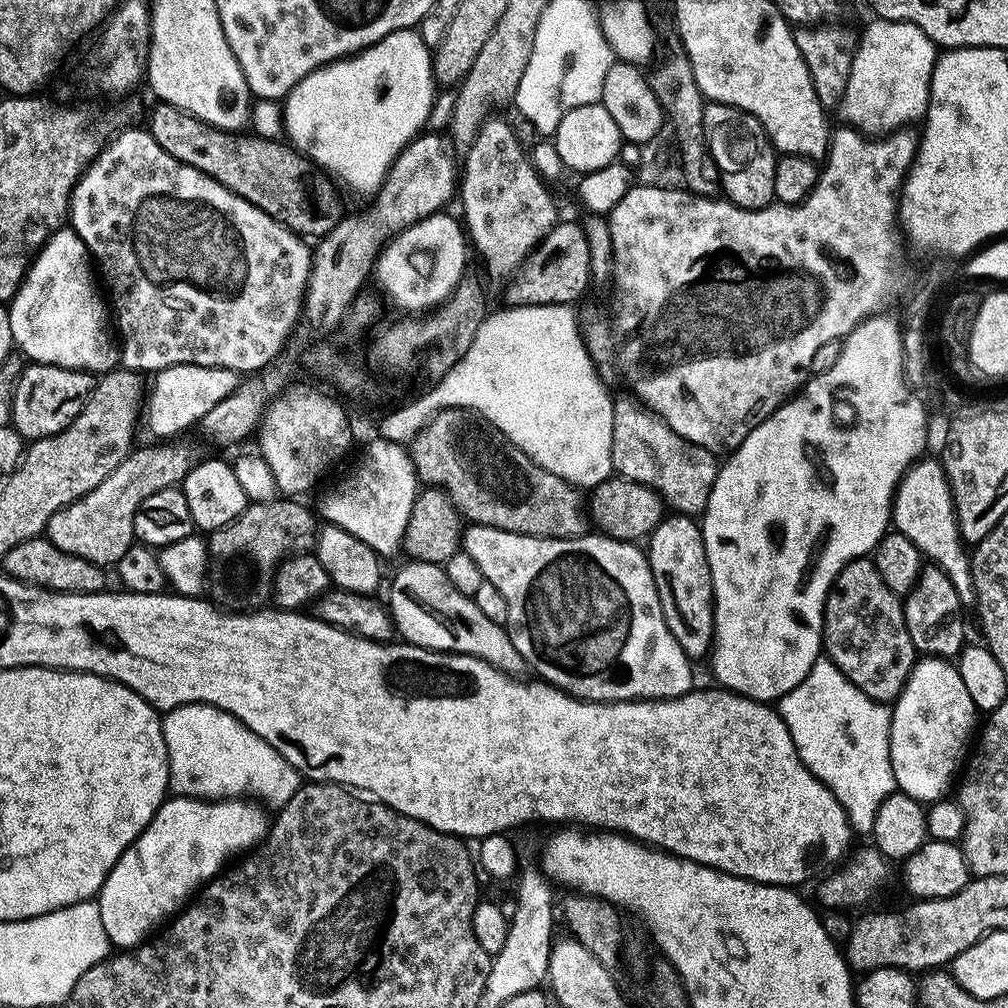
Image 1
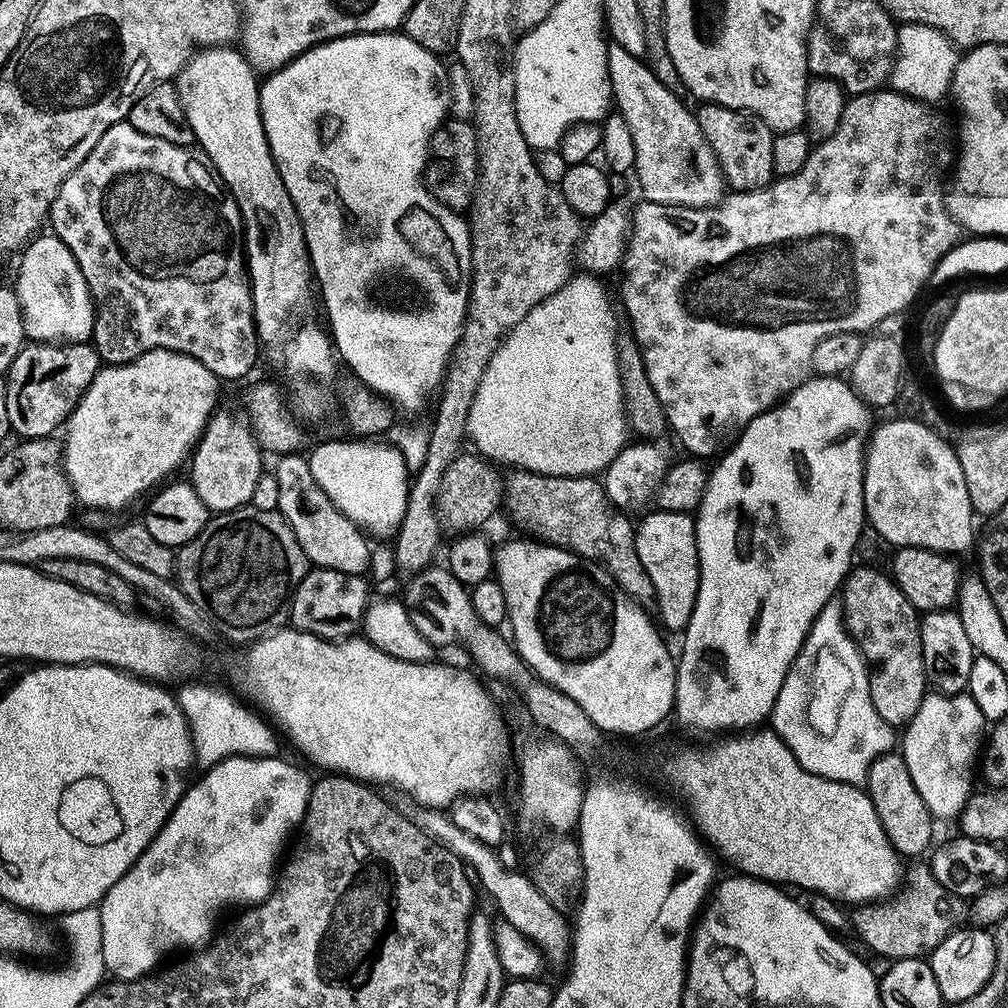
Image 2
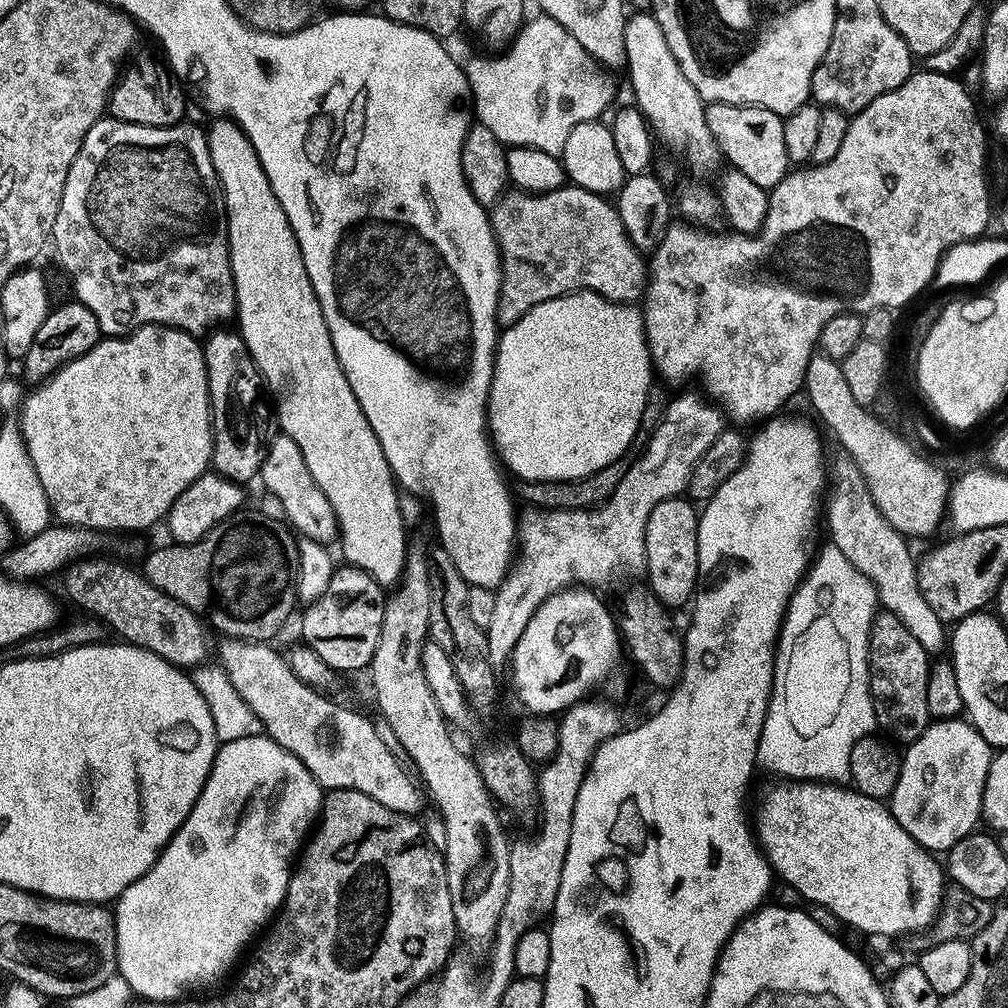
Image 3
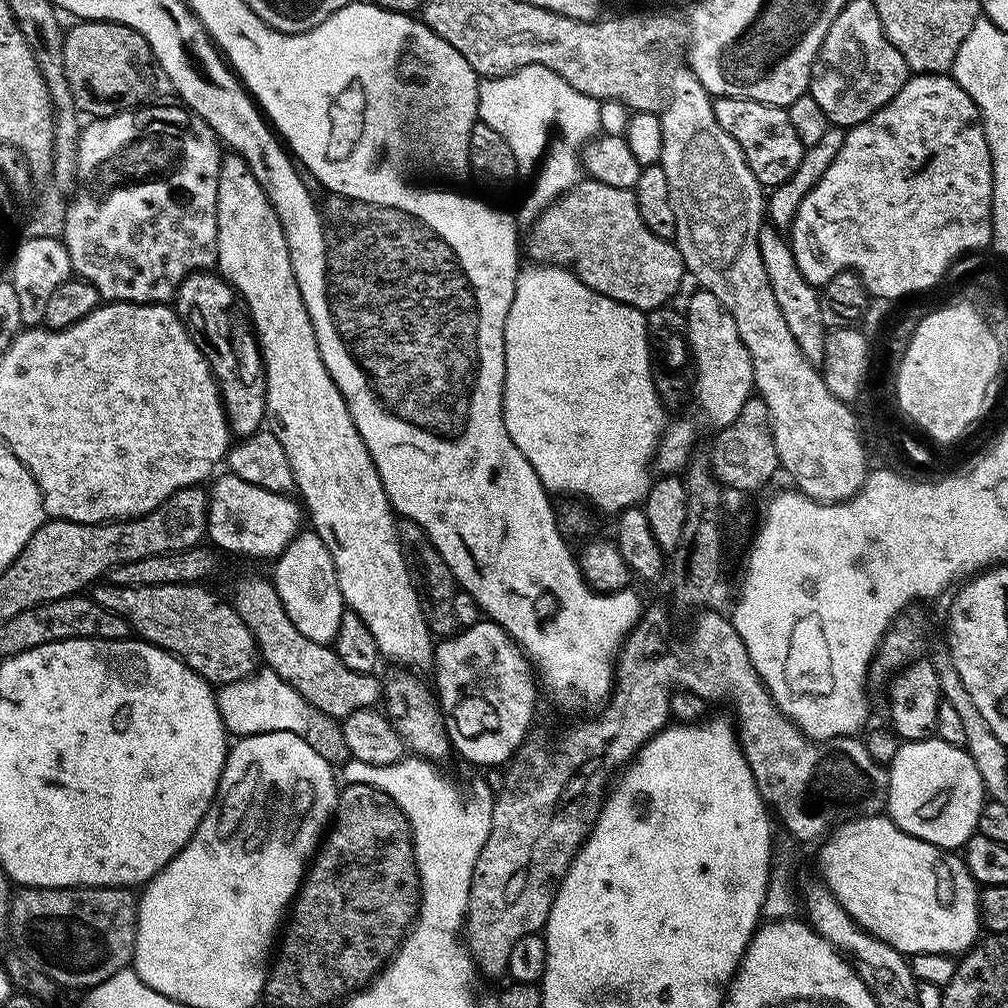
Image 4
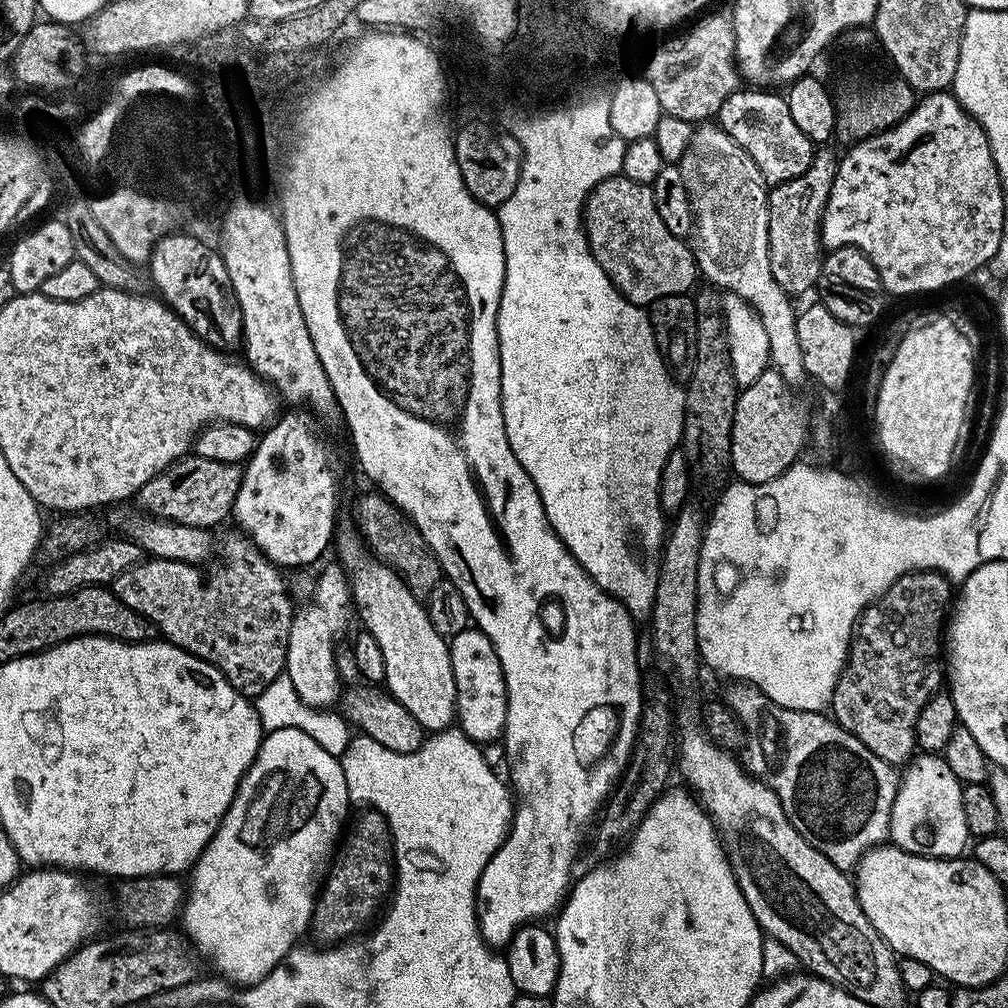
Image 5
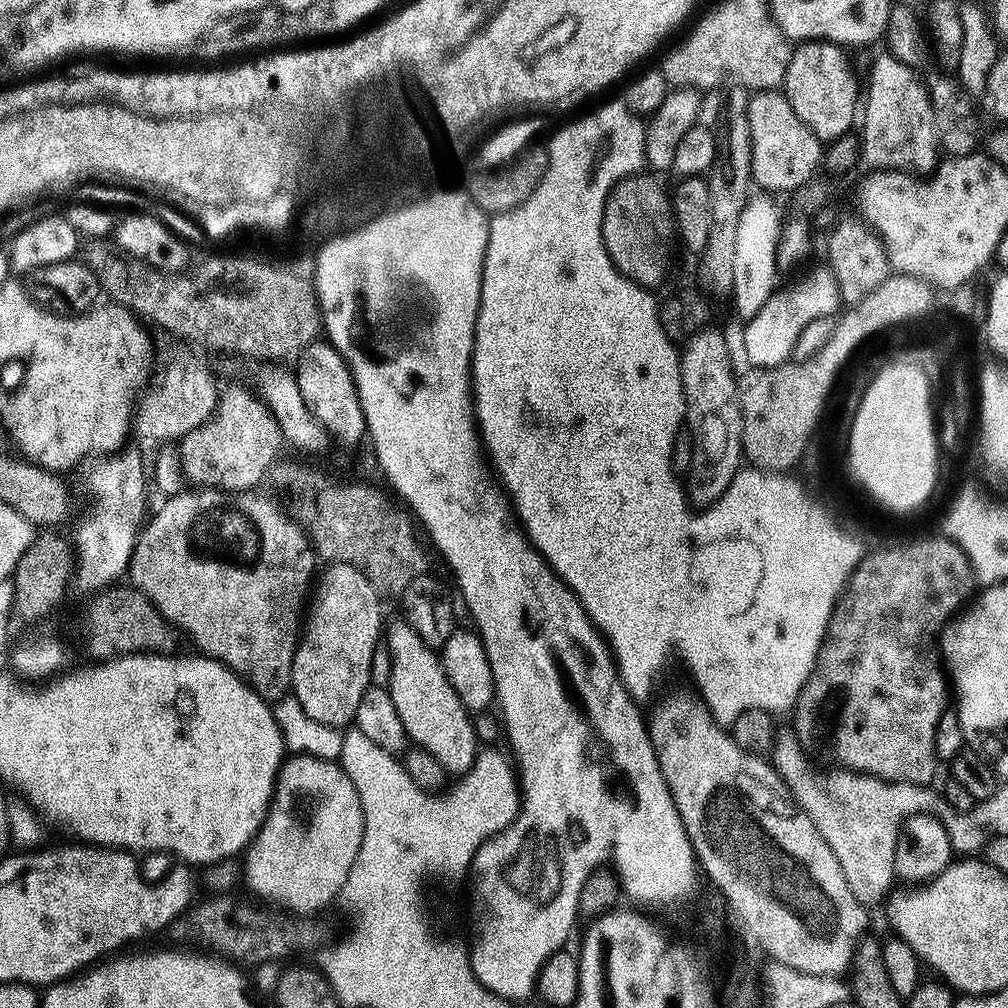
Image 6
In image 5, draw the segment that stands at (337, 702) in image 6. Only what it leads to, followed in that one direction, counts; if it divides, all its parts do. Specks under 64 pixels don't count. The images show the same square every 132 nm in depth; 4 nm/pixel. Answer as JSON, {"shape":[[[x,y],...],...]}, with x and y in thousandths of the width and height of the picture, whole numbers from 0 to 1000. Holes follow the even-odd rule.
{"shape":[[[335,558],[323,561],[313,572],[307,595],[291,608],[288,633],[285,635],[283,670],[292,679],[292,685],[310,702],[330,701],[338,691],[339,676],[332,659],[335,631],[339,630],[349,614],[349,587],[345,571]]]}

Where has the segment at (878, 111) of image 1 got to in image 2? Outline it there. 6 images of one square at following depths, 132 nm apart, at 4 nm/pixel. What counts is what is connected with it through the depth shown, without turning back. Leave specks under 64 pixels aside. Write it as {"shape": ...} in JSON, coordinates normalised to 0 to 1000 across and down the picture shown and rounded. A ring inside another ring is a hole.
{"shape":[[[894,23],[889,34],[889,64],[885,67],[884,86],[908,99],[933,101],[929,99],[941,94],[952,58],[949,45],[938,32],[918,24]]]}

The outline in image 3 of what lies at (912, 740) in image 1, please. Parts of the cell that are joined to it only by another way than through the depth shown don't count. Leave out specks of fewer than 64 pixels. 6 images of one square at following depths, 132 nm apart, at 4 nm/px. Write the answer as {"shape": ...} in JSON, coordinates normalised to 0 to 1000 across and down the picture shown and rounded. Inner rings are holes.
{"shape":[[[926,715],[896,747],[892,772],[883,791],[885,810],[920,843],[938,845],[961,828],[973,813],[973,794],[985,749],[983,739],[963,715]]]}

